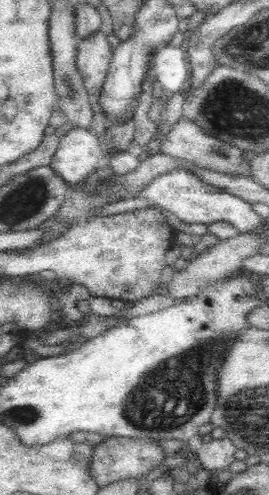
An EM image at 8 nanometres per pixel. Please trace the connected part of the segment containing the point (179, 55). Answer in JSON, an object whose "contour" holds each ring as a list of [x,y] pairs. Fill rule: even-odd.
{"contour":[[[167,45],[155,55],[153,75],[160,81],[163,91],[178,93],[189,75],[185,46]]]}

